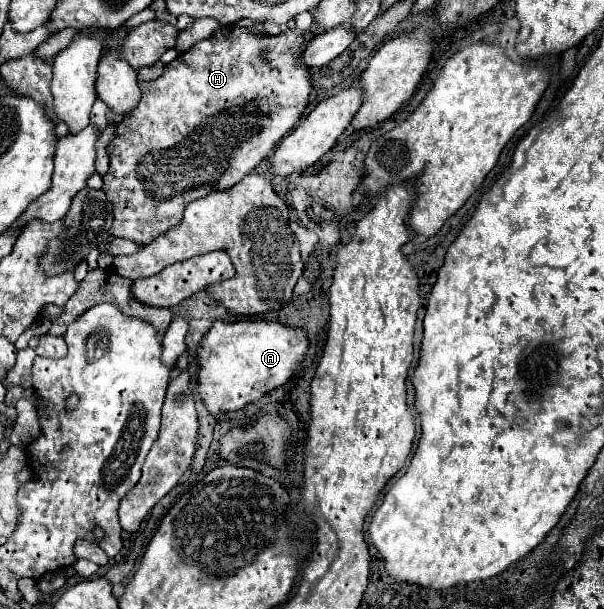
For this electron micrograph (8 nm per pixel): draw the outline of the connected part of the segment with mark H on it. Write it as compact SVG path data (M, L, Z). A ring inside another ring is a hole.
M229 26L229 28L219 28L215 30L215 34L211 34L211 38L197 42L191 50L179 54L179 58L175 58L169 66L165 66L163 76L159 76L153 82L141 82L141 102L135 110L131 110L131 114L127 118L123 118L119 122L119 126L115 128L115 138L109 142L109 170L105 174L105 182L103 182L103 192L107 194L107 200L113 202L113 224L111 224L111 236L117 238L127 238L135 244L149 244L151 240L155 240L157 236L165 234L167 230L171 230L173 226L177 226L181 222L183 210L189 202L209 196L211 192L219 192L219 190L229 190L235 182L239 182L245 174L249 174L263 158L267 158L267 154L279 144L279 140L291 132L295 128L295 124L299 122L303 110L307 108L309 102L309 94L311 94L311 72L299 64L299 54L303 50L303 46L309 42L311 34L299 34L297 30L287 30L279 36L255 36L251 34L247 28L239 28L239 26ZM261 48L269 48L269 62L263 62L259 58L259 50Z

